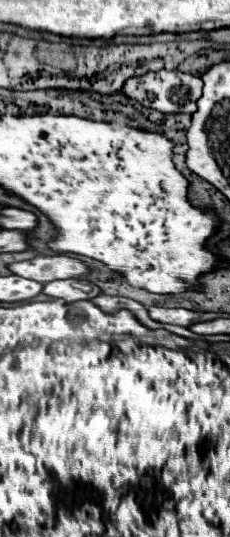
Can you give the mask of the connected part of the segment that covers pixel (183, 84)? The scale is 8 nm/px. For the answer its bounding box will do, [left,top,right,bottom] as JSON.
[121,71,203,113]

